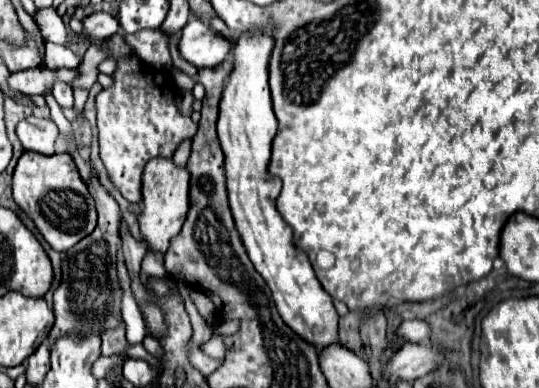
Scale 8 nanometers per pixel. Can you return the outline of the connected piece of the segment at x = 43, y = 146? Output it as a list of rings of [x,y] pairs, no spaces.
[[[21,120],[17,124],[17,136],[25,150],[33,150],[39,154],[55,154],[55,140],[59,136],[53,120]]]

